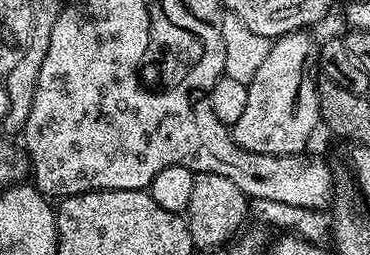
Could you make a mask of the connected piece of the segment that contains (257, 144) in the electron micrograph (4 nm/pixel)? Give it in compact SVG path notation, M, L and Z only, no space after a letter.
M294 30L292 34L286 34L274 39L269 50L269 56L265 58L261 68L257 68L257 76L247 83L249 100L241 115L241 120L230 127L235 143L254 154L301 154L308 149L307 141L315 130L315 125L320 125L319 116L319 82L317 67L319 65L320 43L315 42L311 32L307 30Z

